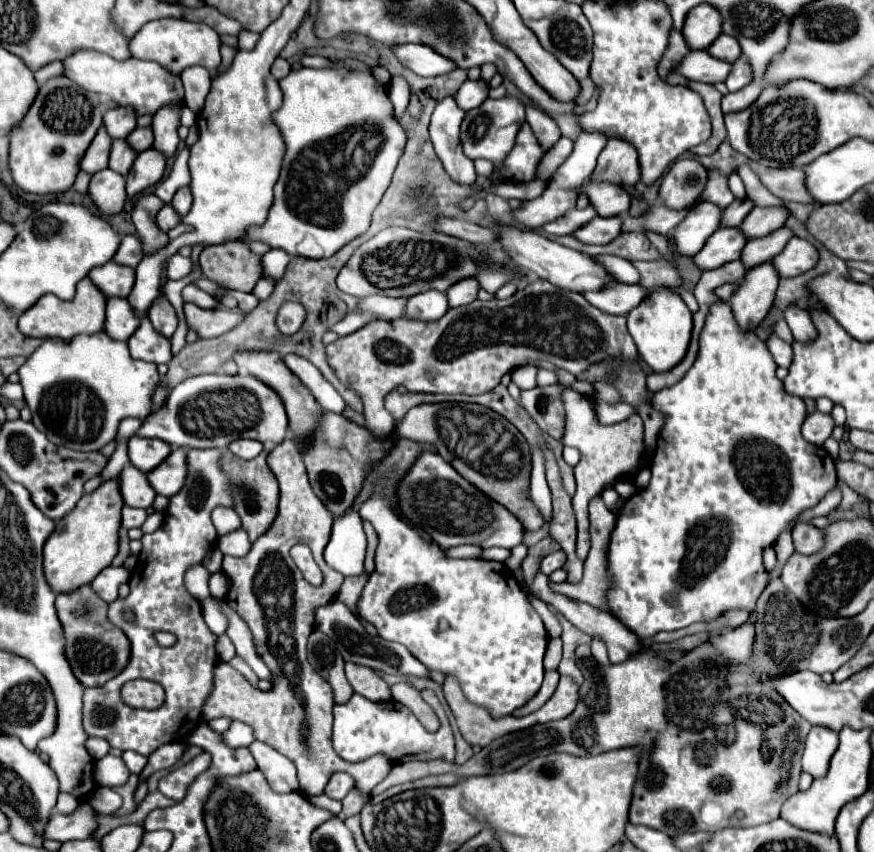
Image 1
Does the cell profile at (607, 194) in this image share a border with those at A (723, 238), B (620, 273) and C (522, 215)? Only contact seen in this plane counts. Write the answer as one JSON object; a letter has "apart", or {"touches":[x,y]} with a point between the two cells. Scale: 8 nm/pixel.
{"A":"apart","B":"apart","C":{"touches":[579,184]}}

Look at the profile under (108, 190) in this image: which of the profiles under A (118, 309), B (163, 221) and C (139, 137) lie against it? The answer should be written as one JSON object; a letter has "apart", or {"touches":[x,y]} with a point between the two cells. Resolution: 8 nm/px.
{"A":"apart","B":"apart","C":"apart"}

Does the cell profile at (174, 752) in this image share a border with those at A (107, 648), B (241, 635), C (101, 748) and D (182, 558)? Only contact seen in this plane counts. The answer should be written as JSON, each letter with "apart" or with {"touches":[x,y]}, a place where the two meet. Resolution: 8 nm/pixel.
{"A":"apart","B":"apart","C":"apart","D":{"touches":[165,744]}}

